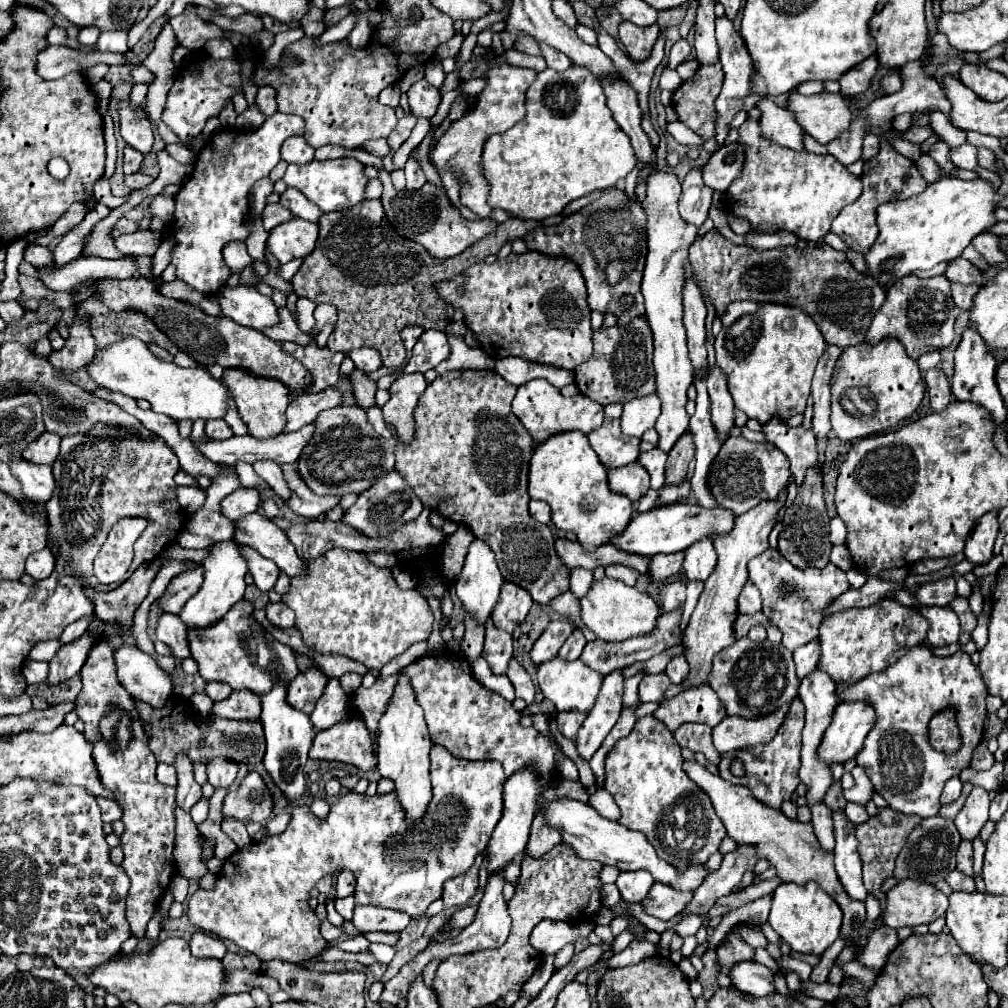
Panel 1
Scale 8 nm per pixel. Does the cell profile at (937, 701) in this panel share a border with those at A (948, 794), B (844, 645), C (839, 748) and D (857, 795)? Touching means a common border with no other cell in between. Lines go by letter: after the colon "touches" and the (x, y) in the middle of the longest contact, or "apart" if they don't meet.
A: touches (943, 788)
B: touches (866, 676)
C: touches (874, 723)
D: touches (867, 775)

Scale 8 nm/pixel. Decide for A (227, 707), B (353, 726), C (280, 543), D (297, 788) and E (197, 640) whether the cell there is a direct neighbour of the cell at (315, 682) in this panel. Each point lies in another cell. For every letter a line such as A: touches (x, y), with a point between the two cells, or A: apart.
A: apart
B: apart
C: apart
D: touches (293, 705)
E: touches (293, 678)

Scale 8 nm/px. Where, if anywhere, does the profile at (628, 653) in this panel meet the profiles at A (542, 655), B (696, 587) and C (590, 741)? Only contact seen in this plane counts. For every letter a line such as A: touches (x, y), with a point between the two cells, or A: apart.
A: apart
B: touches (679, 620)
C: touches (612, 671)

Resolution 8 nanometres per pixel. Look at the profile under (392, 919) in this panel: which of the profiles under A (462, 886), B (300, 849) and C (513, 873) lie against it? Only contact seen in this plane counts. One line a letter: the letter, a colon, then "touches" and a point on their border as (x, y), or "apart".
A: apart
B: touches (386, 908)
C: apart

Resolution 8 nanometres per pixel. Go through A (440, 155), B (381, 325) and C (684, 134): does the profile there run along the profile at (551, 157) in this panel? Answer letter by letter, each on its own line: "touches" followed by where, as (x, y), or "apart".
A: touches (500, 133)
B: touches (525, 219)
C: apart

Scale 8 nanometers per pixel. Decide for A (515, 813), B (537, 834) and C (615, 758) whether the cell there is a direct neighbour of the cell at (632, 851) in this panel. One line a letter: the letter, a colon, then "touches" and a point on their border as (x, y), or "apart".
A: touches (536, 801)
B: touches (550, 827)
C: touches (656, 851)

